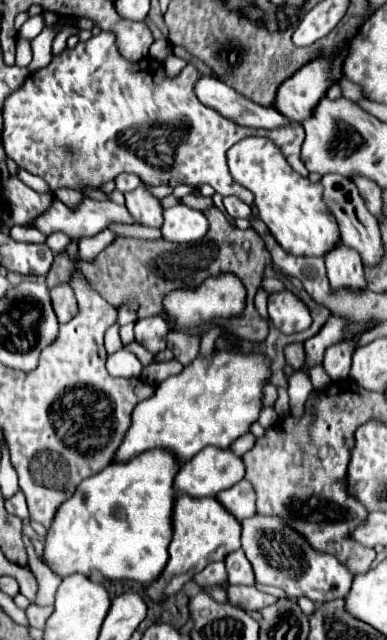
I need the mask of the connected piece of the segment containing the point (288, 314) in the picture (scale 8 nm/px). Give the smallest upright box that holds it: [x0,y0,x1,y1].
[269,290,313,334]

